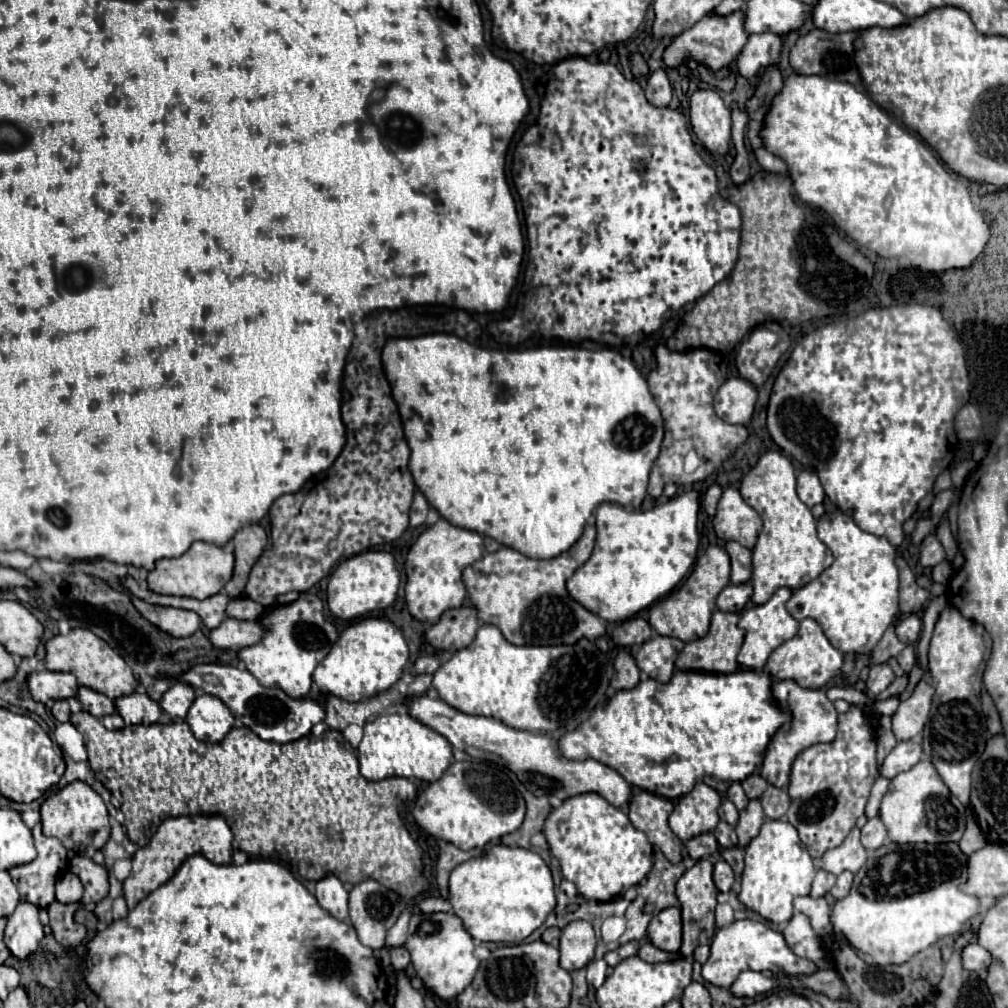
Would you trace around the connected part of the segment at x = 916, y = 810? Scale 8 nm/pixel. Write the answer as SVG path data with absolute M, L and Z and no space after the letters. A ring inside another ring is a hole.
M929 759L919 761L909 771L903 771L891 779L889 791L881 801L879 817L887 827L889 839L895 843L959 841L965 829L965 807L951 803L951 793Z

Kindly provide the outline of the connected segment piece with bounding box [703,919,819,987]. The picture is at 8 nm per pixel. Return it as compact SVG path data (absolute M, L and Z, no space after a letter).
M735 921L729 927L721 927L715 933L715 939L711 943L711 955L707 963L703 965L703 977L705 981L717 985L717 987L731 987L741 971L771 971L775 975L785 977L801 977L801 975L813 975L819 971L819 967L803 957L797 957L789 945L785 943L785 937L781 931L771 929L767 923L761 921Z

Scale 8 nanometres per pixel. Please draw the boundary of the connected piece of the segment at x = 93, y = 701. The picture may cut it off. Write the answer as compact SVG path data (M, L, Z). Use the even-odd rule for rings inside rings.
M79 687L77 697L79 697L83 709L89 711L91 715L95 715L95 717L111 715L111 713L117 711L117 709L115 709L115 703L113 703L109 697L105 697L103 693L97 693L97 691L89 689L89 687Z

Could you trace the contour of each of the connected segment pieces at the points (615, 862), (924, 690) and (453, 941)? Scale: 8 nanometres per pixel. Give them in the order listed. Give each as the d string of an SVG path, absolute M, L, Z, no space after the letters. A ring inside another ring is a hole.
M597 793L565 799L563 805L553 809L545 819L543 833L551 853L561 865L563 877L573 881L585 899L611 901L637 885L653 867L653 849L647 837L631 825L623 809L613 807Z
M921 679L915 685L913 695L899 705L899 709L893 715L893 733L897 741L909 741L923 731L933 693L935 689L927 681Z
M415 909L409 923L409 939L405 947L411 953L411 963L415 973L423 979L425 987L433 991L439 999L449 1001L457 997L473 979L479 959L473 955L473 939L467 933L463 921L453 913L421 913Z

